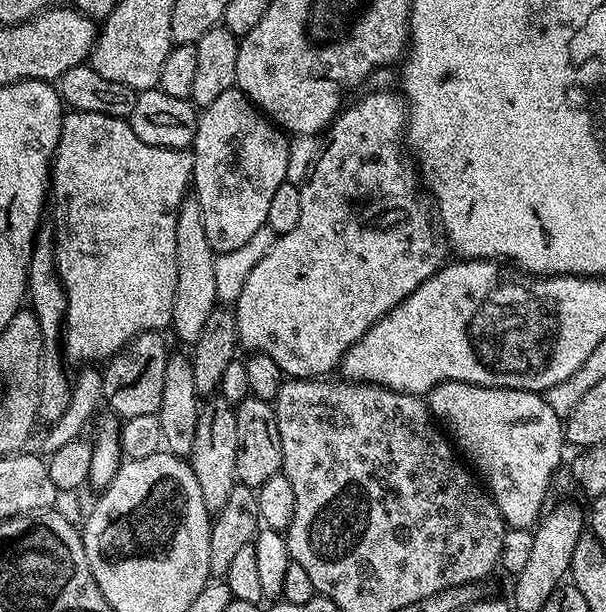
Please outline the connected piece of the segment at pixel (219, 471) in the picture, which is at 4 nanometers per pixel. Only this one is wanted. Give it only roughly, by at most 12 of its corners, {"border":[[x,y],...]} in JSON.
{"border":[[200,406],[189,462],[214,513],[237,486],[236,408]]}

